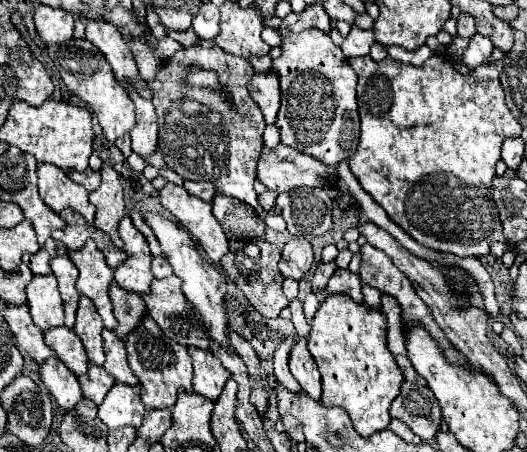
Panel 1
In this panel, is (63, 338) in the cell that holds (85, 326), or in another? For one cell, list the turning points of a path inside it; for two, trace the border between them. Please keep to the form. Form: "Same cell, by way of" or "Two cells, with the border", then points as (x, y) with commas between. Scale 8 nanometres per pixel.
Two cells, with the border (74, 329), (74, 332), (76, 332), (76, 334), (79, 336), (79, 339), (82, 341), (82, 344), (84, 345), (84, 350), (86, 351), (90, 364)

